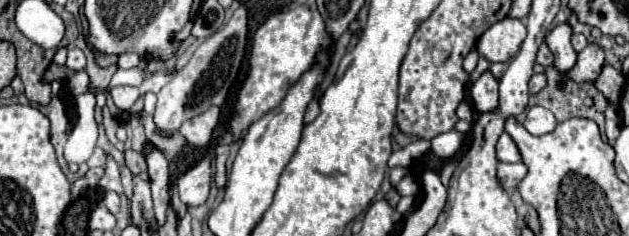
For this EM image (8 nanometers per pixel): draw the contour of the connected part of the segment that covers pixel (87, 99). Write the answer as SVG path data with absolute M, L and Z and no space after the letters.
M92 92L82 94L76 98L76 108L78 108L78 122L74 124L64 158L66 162L76 162L82 164L91 157L98 139L98 124L95 120L96 99Z

